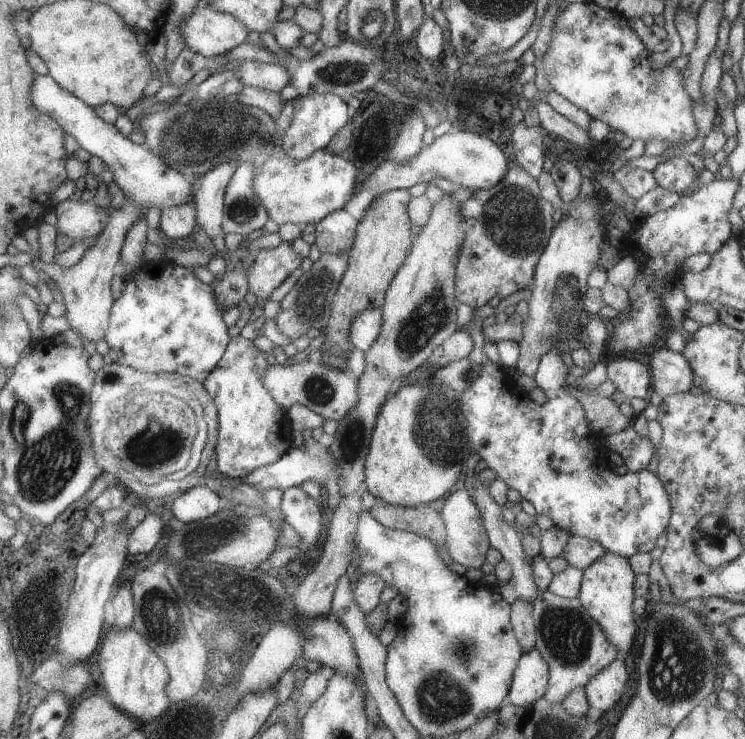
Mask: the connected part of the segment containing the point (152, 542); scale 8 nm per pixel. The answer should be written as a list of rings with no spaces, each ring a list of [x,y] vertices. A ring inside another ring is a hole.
[[[147,513],[143,520],[131,529],[127,538],[127,553],[134,555],[148,554],[155,545],[160,543],[163,534],[163,523],[159,516]]]

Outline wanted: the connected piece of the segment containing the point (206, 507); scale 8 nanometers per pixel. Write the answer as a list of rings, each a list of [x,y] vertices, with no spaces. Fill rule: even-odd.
[[[199,485],[174,498],[170,510],[175,522],[189,524],[221,509],[221,497],[209,485]]]

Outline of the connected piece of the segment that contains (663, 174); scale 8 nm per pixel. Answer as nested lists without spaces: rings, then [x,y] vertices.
[[[680,158],[660,159],[652,173],[659,188],[679,195],[681,192],[687,192],[695,184],[697,176],[695,168]]]

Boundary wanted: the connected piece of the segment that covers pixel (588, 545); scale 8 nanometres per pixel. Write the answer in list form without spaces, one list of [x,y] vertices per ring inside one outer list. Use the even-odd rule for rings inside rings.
[[[570,535],[559,552],[559,556],[566,561],[567,565],[579,570],[593,564],[603,554],[605,554],[605,549],[598,542],[577,535]]]

